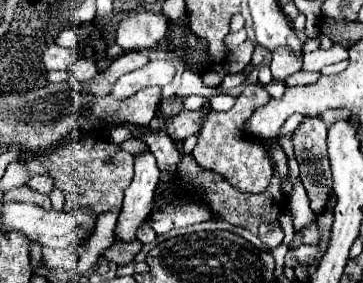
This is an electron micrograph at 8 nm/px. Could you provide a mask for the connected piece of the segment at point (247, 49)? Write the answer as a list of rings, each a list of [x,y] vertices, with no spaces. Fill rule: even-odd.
[[[246,39],[234,53],[230,53],[228,63],[226,63],[228,71],[230,71],[230,73],[240,73],[240,71],[250,63],[252,53],[254,53],[254,43],[252,43],[250,39]]]

